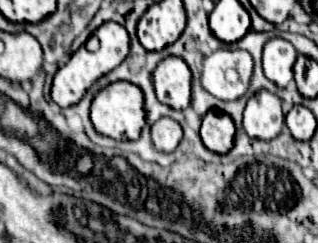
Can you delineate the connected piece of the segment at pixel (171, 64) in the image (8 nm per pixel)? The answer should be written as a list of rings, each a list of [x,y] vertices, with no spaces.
[[[178,56],[164,58],[154,70],[158,100],[176,110],[186,110],[192,102],[192,72]]]

